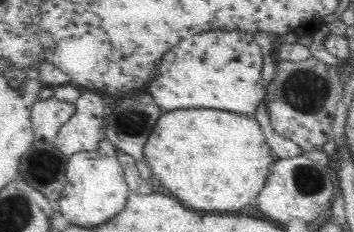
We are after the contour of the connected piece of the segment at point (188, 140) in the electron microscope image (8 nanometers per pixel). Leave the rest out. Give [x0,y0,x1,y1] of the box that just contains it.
[143,109,274,211]

